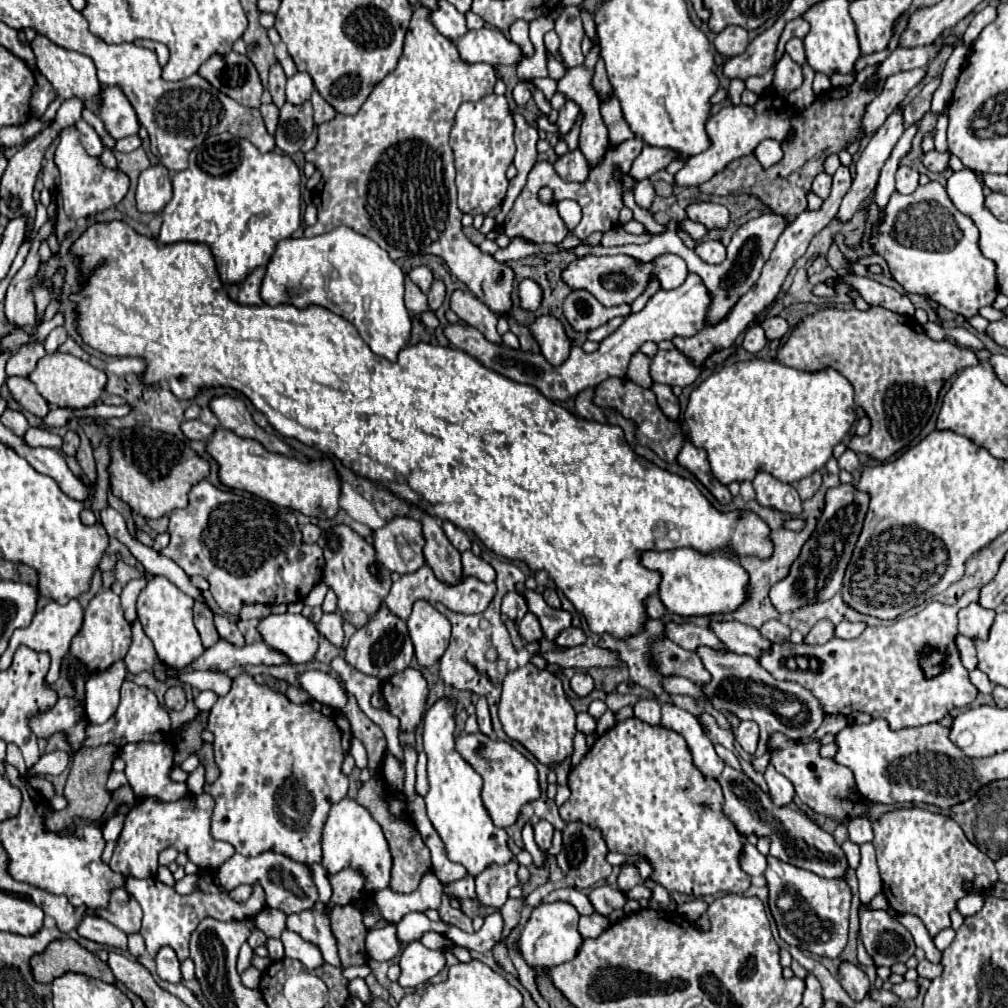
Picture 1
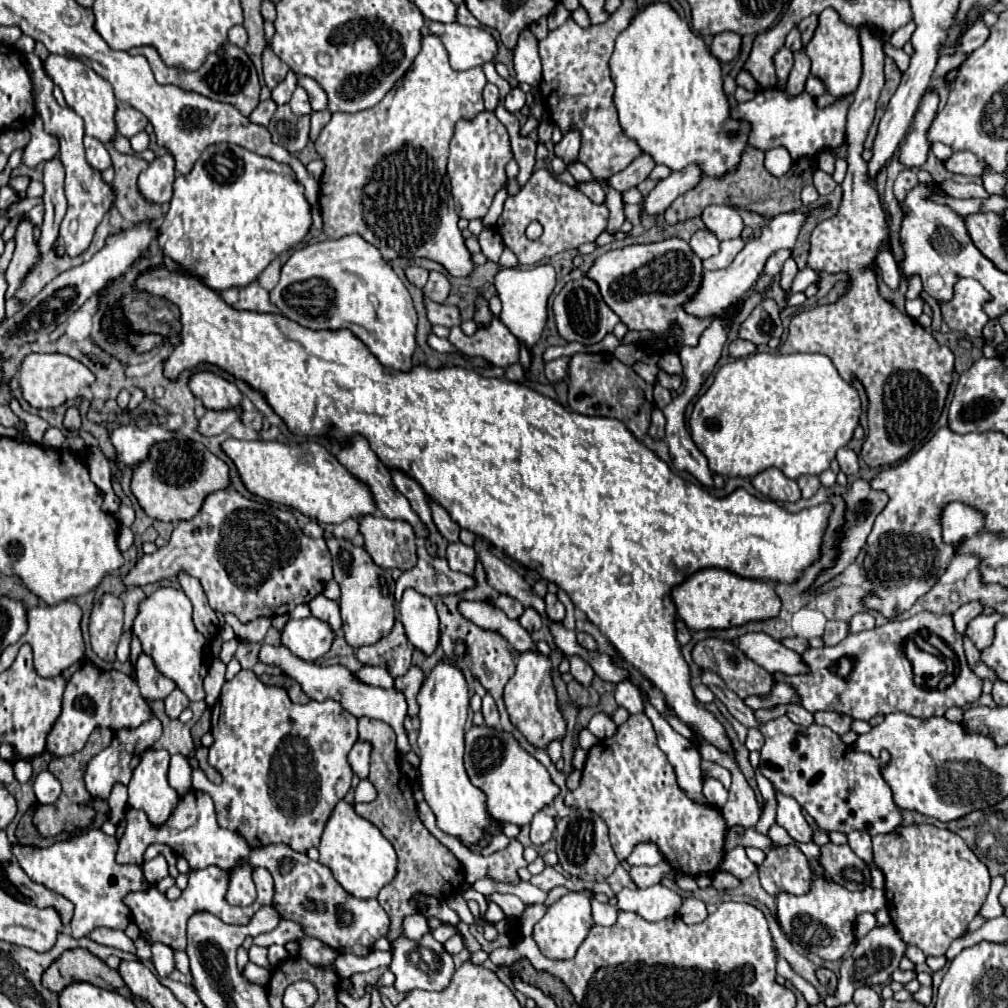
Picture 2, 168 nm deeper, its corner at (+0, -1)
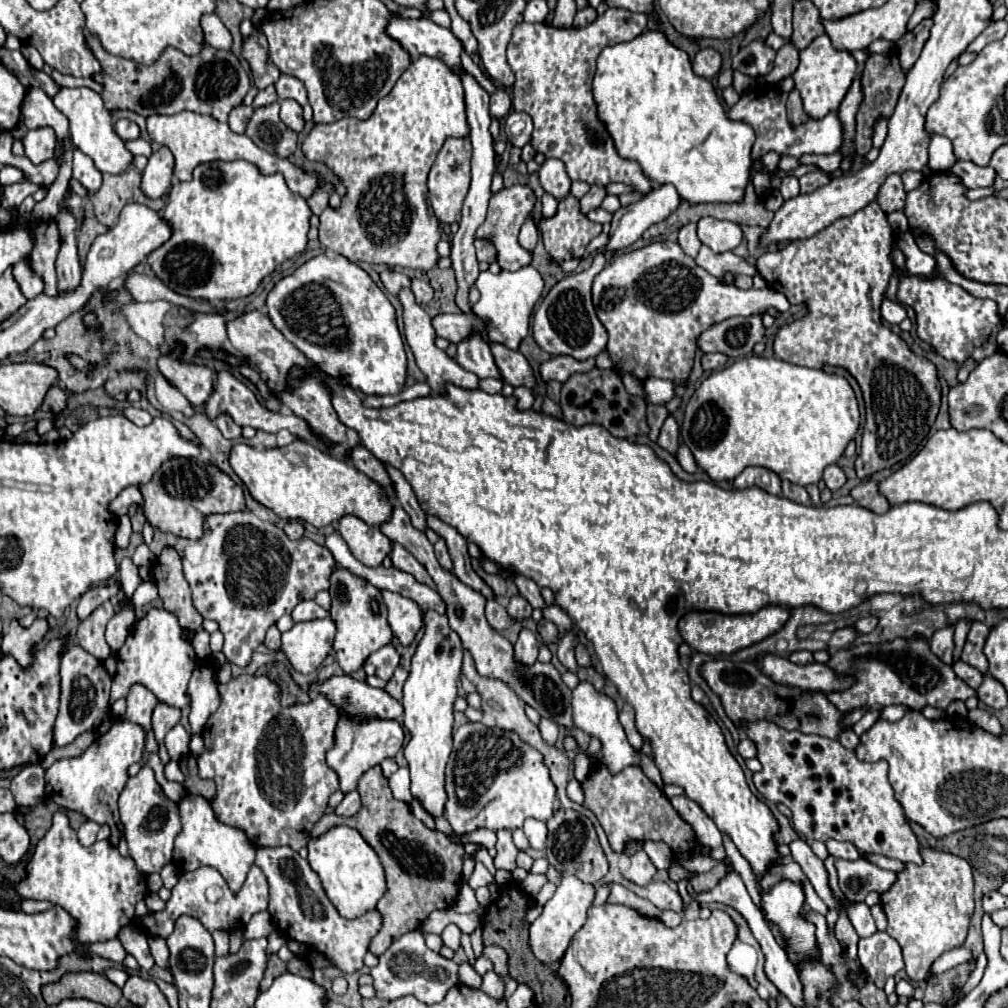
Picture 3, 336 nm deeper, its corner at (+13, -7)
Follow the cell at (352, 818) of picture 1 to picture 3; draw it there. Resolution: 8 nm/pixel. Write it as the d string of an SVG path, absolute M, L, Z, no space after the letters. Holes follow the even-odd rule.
M333 827L325 835L307 843L309 865L321 877L323 889L337 913L345 919L357 919L367 911L373 911L377 901L387 891L385 871L377 853L365 843L357 829Z

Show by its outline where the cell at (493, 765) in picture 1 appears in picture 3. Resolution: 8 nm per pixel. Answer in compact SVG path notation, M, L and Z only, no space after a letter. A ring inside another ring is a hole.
M465 723L453 733L453 751L445 769L447 803L443 817L451 823L457 837L475 829L515 829L527 817L547 821L555 815L553 803L557 789L543 763L543 753L527 745L513 731Z

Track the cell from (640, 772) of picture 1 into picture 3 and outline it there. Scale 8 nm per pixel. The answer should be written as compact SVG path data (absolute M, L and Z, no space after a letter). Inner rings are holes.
M599 765L589 773L589 777L581 785L585 791L583 805L597 815L615 851L623 851L625 843L631 839L641 843L663 841L675 853L693 849L695 845L693 829L679 817L679 813L673 809L665 793L655 783L651 783L639 767L625 767L617 775L611 775L607 767Z

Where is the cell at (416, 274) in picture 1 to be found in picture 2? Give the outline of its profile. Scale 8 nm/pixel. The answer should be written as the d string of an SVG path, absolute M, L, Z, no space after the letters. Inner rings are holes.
M408 267L408 269L406 269L406 279L408 279L414 287L422 289L422 287L426 285L426 281L428 281L428 271L426 271L424 267Z

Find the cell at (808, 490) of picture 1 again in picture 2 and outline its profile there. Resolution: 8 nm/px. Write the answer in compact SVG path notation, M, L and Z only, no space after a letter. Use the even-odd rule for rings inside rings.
M800 477L796 483L798 483L804 499L810 499L820 487L820 479L818 477Z

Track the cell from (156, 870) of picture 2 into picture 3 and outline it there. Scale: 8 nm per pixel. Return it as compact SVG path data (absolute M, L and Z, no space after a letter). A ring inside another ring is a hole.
M143 765L141 771L131 777L119 797L119 815L129 843L129 855L135 859L141 873L151 875L161 871L173 859L173 841L181 833L179 807L167 799L153 777L153 771Z

